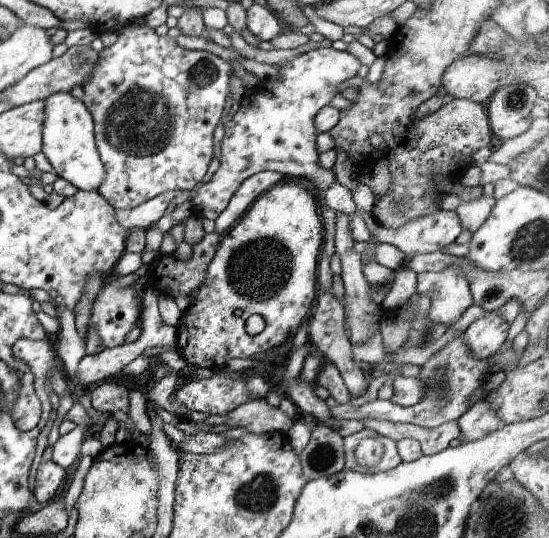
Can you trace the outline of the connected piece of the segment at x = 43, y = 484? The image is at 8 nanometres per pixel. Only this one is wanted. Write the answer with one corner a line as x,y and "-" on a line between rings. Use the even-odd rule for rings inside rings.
52,459
41,462
34,480
33,500
36,502
54,501
66,482
66,470
58,466

